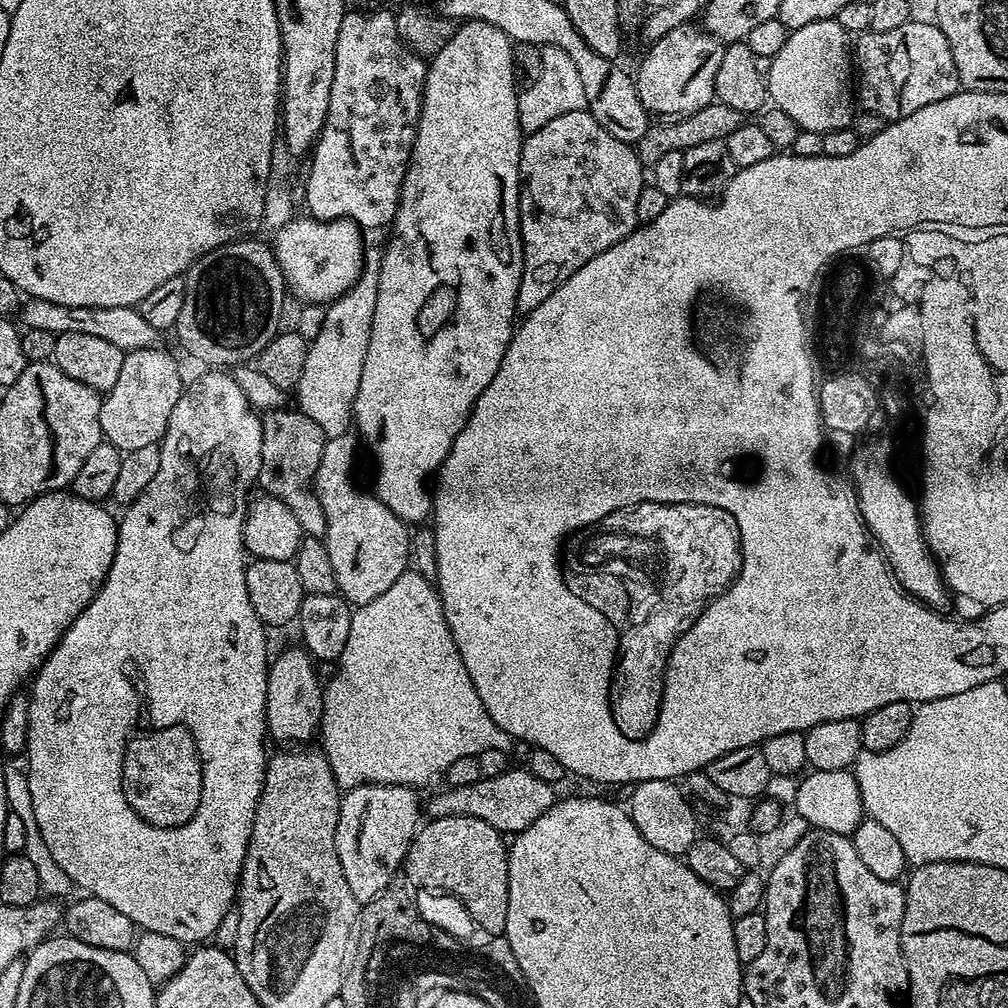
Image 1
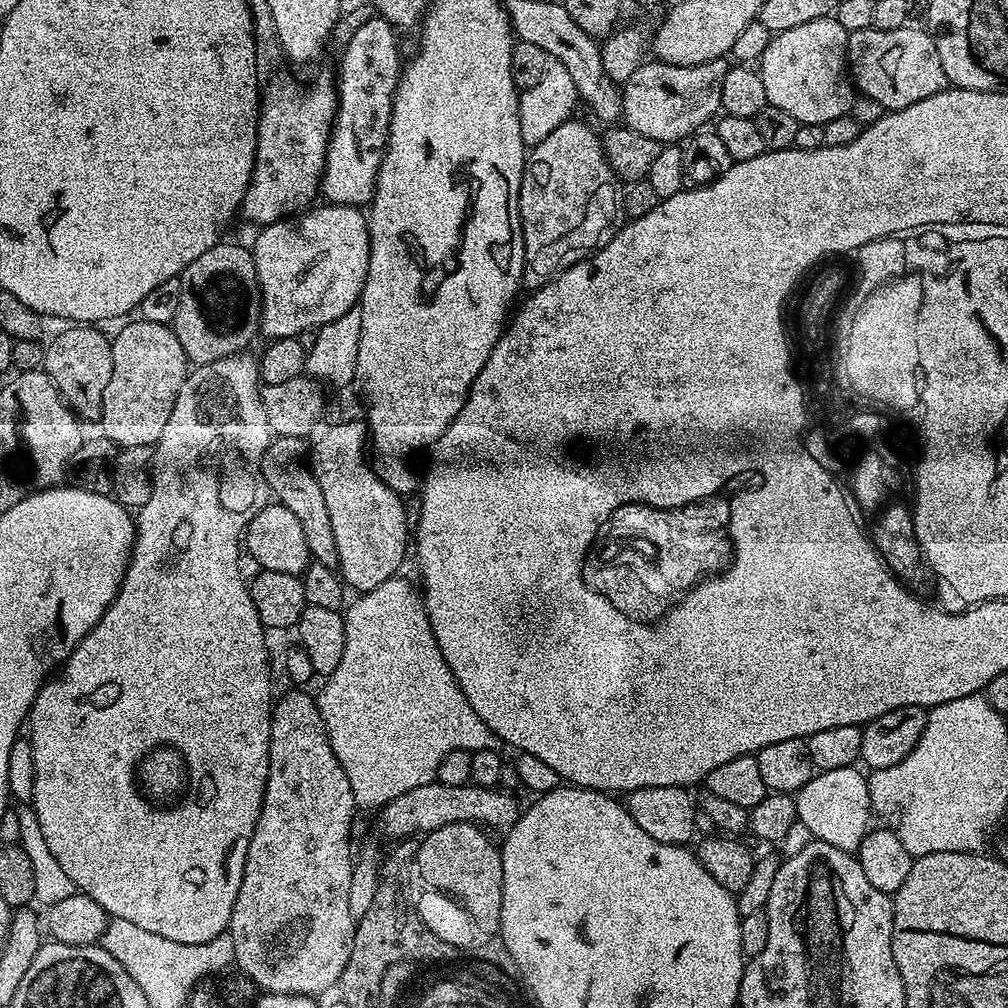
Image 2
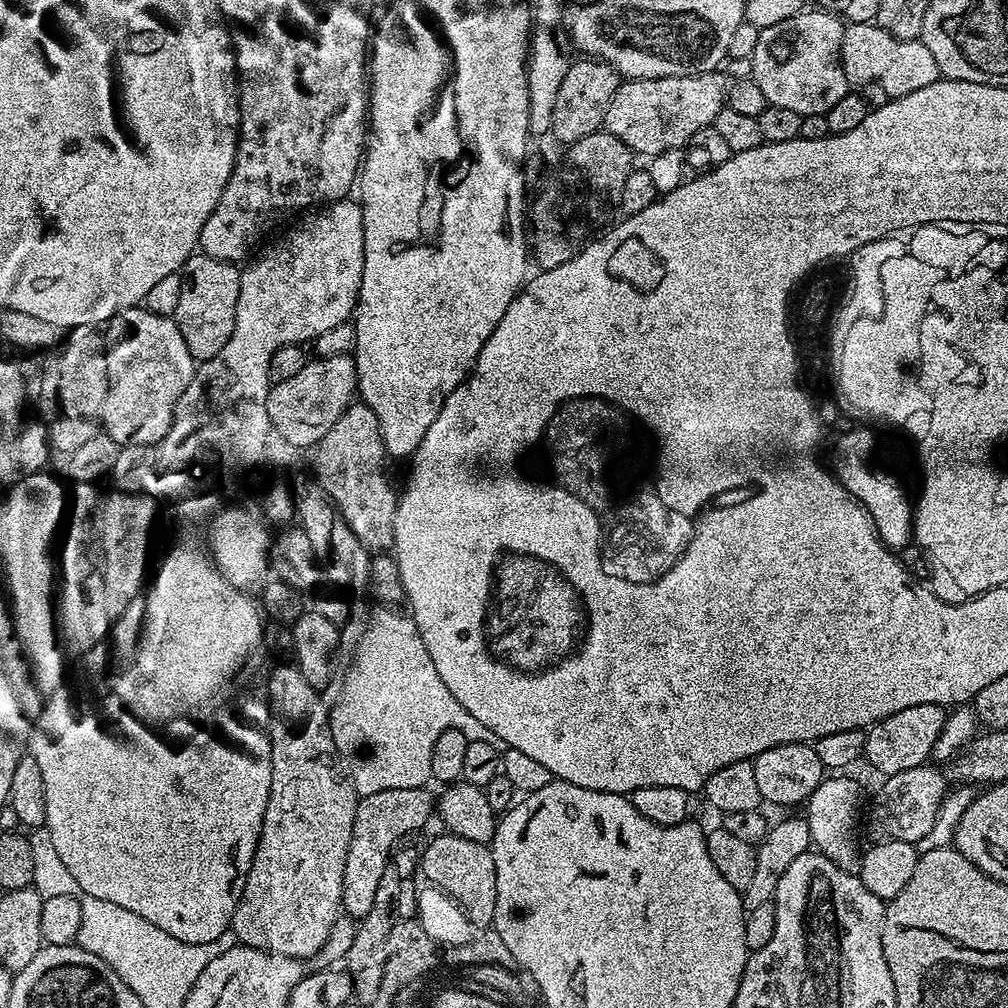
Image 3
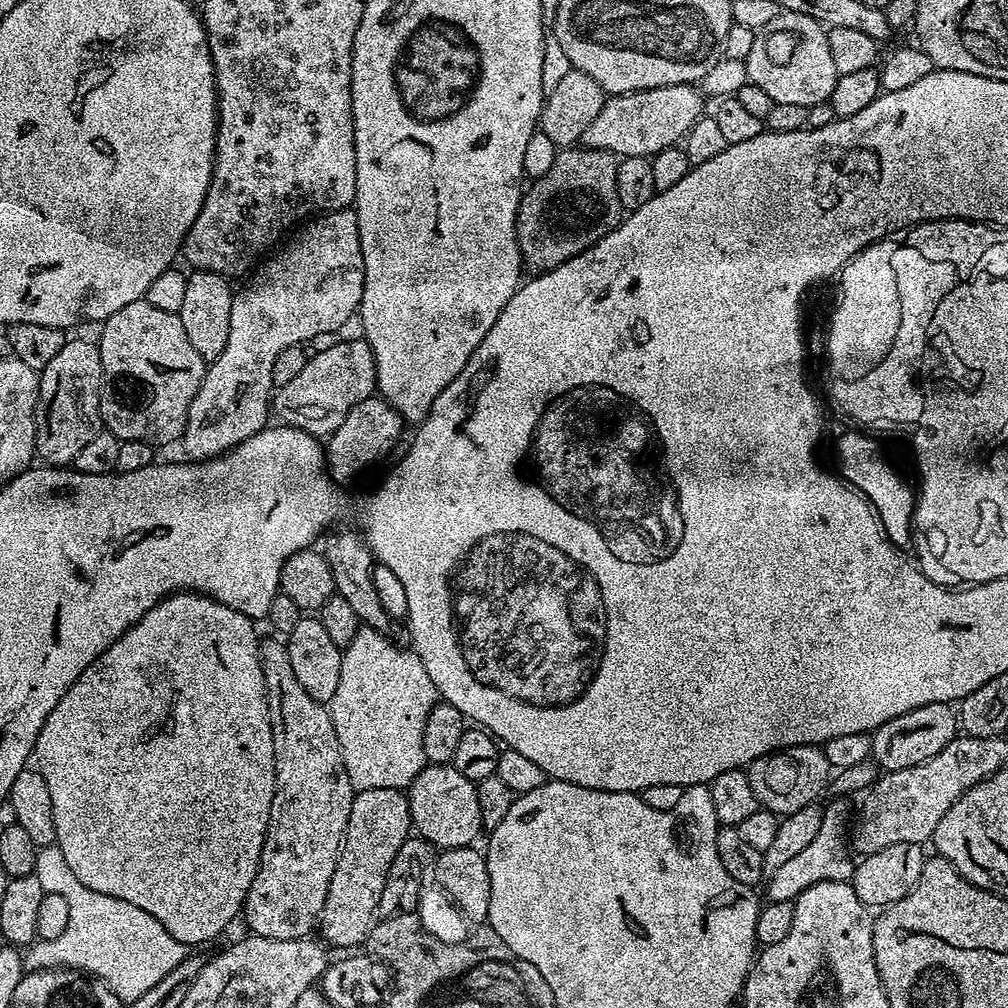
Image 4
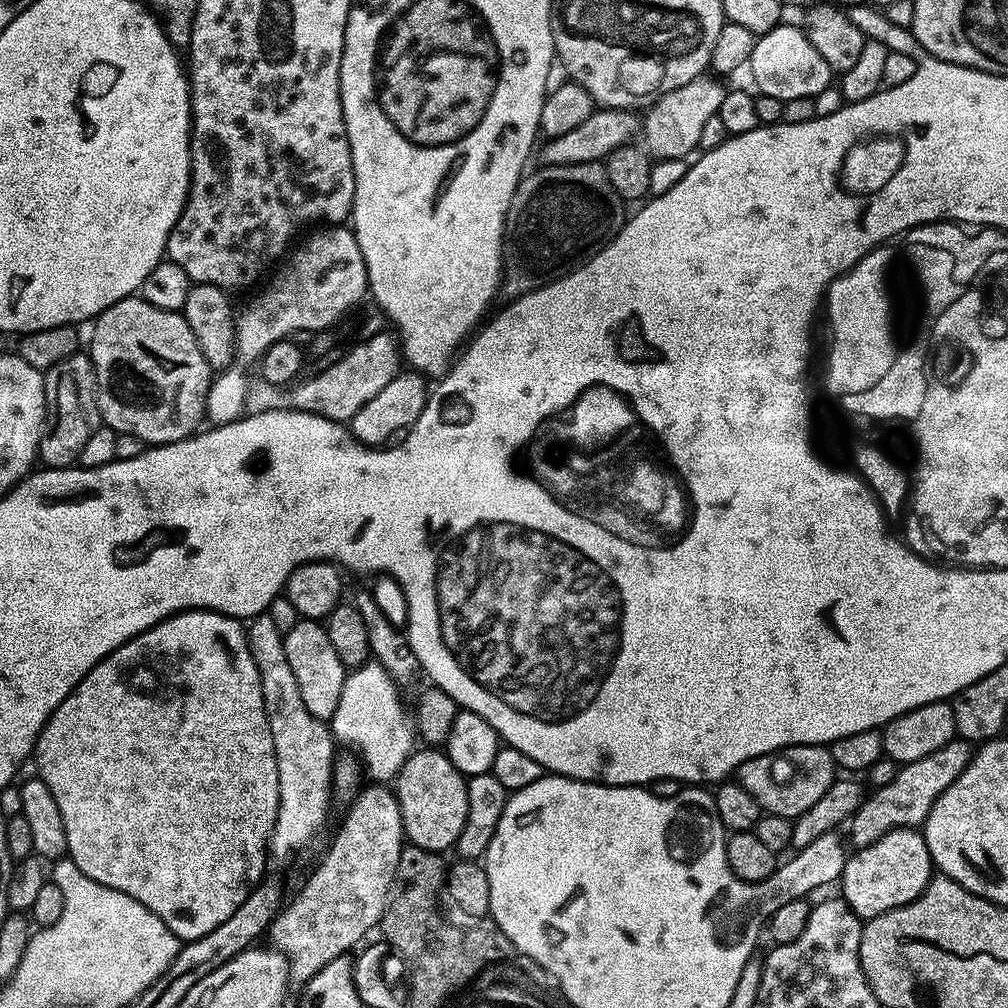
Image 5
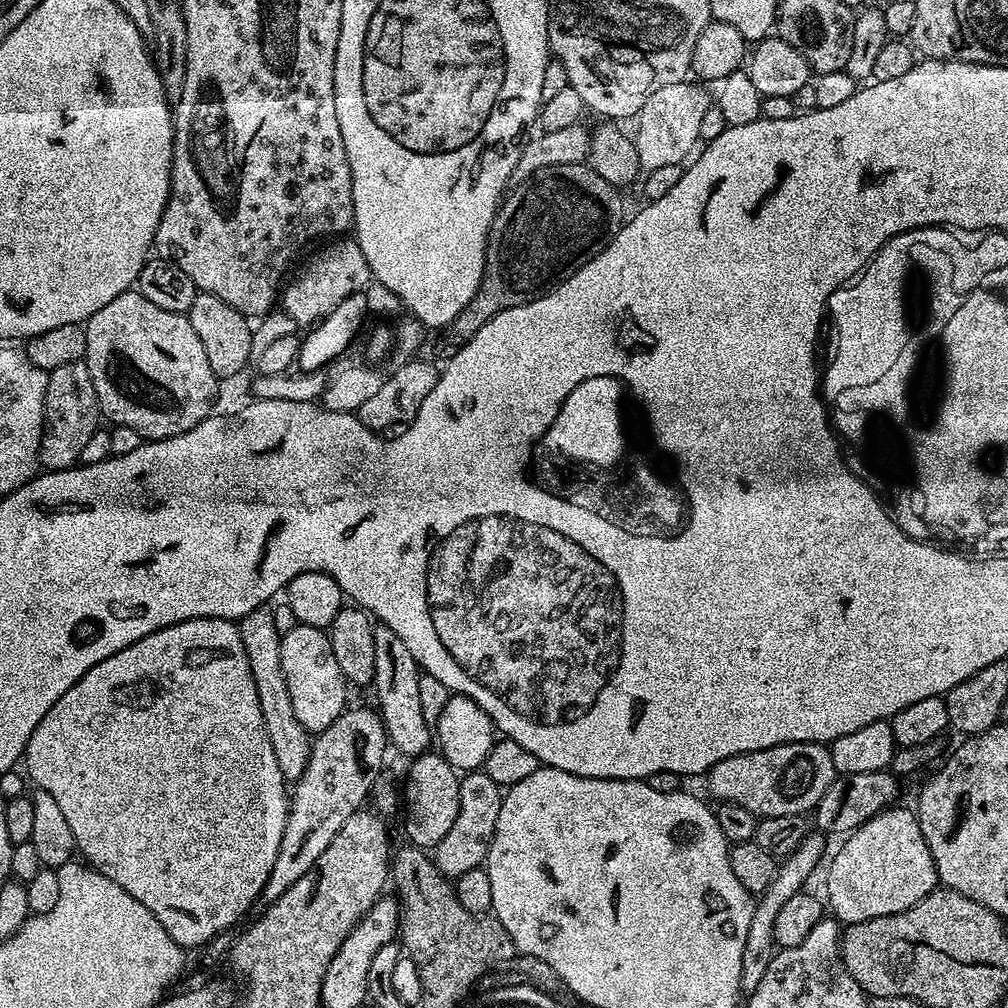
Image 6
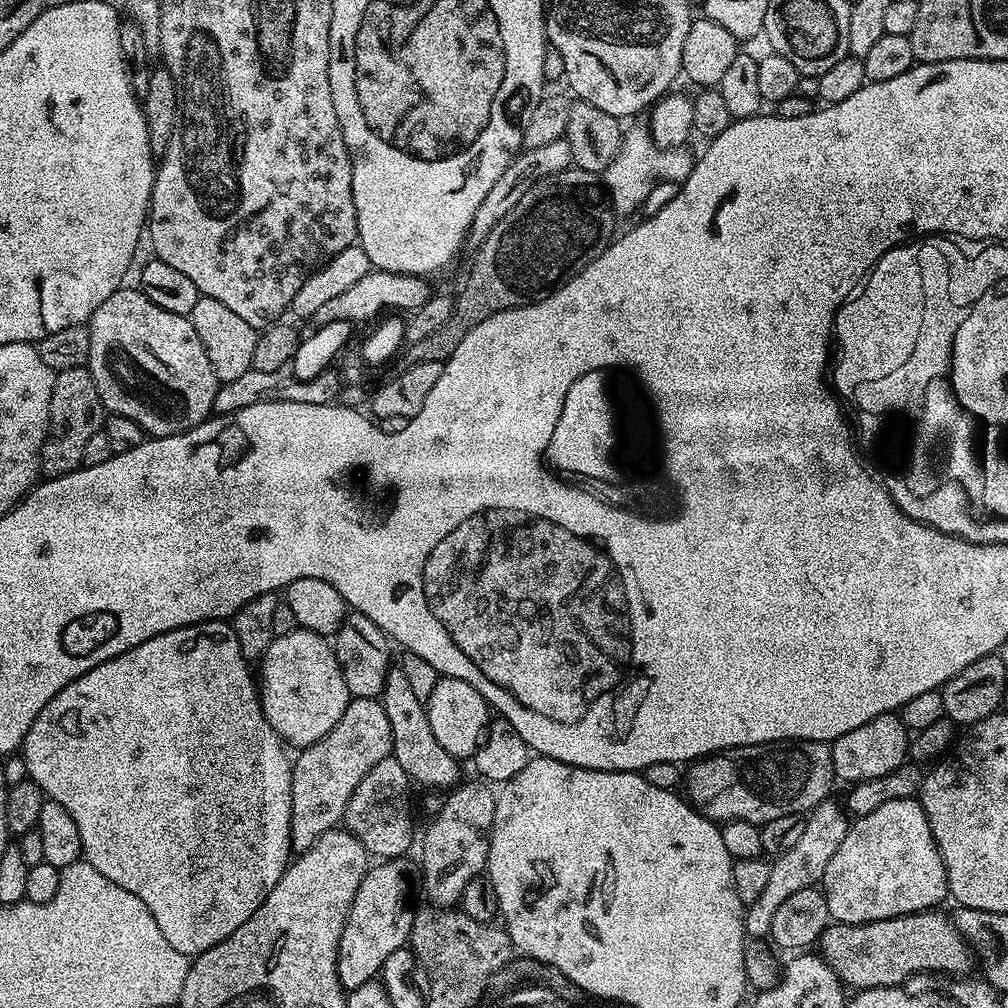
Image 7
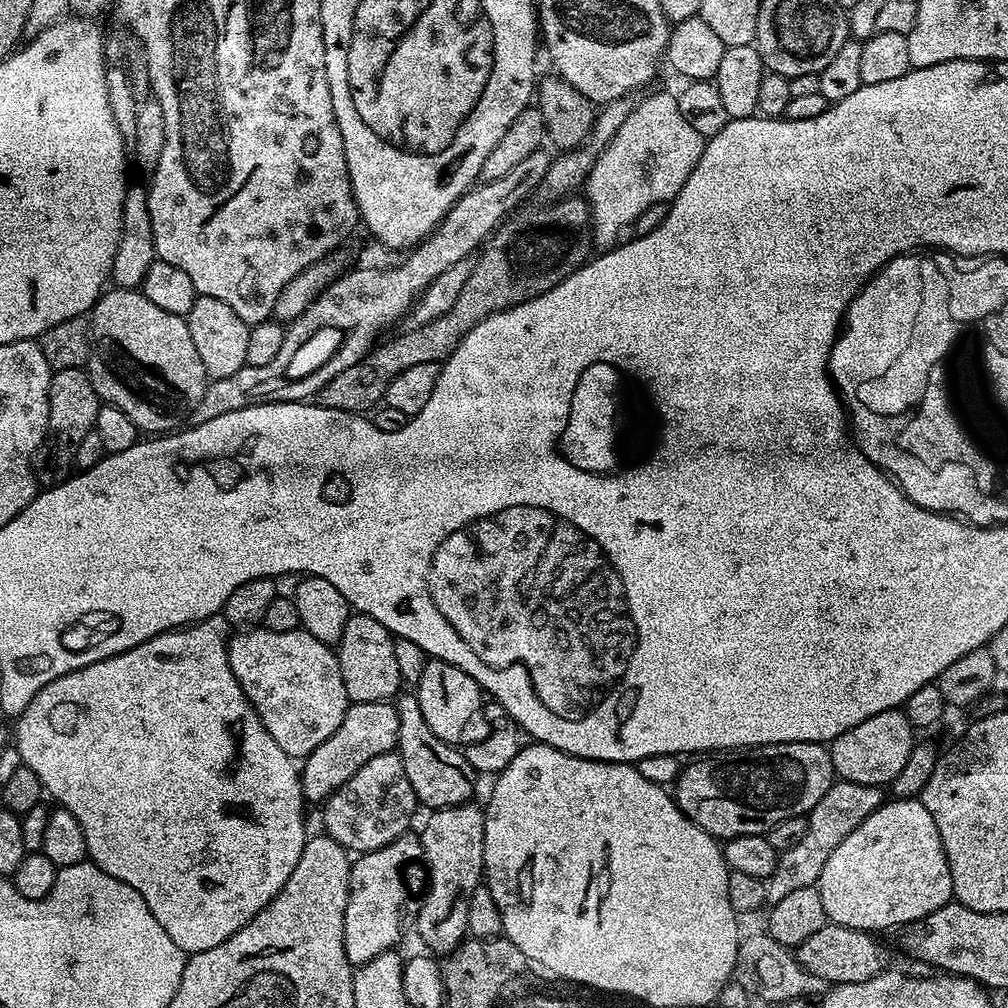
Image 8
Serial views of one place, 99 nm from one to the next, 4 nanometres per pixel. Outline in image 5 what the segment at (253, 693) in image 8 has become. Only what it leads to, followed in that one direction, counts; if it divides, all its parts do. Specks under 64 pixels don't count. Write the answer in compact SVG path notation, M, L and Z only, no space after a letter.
M297 619L294 630L284 633L284 645L286 659L290 662L290 670L294 670L298 694L302 694L306 710L310 710L314 718L331 721L334 710L338 710L338 698L342 698L346 669L342 658L338 658L334 645L330 643L327 627L318 620Z

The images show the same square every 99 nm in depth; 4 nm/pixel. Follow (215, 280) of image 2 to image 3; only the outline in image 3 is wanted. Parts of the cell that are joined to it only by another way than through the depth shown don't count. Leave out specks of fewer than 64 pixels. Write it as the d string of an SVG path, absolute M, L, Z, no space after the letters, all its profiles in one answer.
M194 254L182 269L182 295L174 317L178 330L186 342L186 350L198 361L214 358L230 334L234 334L234 318L238 314L238 290L241 269L218 258Z

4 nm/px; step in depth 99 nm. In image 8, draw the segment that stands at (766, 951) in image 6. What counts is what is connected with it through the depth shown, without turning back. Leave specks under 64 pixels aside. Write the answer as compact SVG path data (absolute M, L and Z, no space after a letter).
M841 779L833 781L830 790L826 790L826 794L807 813L807 830L801 841L779 855L775 872L767 881L767 901L773 904L782 901L791 891L817 885L827 859L838 848L839 843L847 834L862 826L862 822L866 822L866 818L870 818L870 814L874 814L874 810L878 810L885 803L886 796L882 793L880 788L874 786Z

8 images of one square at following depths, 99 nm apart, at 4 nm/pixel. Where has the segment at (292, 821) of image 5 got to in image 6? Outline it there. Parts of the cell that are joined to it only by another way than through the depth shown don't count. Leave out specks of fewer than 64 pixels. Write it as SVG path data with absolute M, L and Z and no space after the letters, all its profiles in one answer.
M265 606L250 610L238 621L242 646L246 650L246 658L250 662L250 674L254 674L254 686L258 690L258 706L262 706L262 718L266 722L266 734L270 734L270 746L274 746L274 758L278 758L278 770L282 770L285 781L294 782L306 770L306 762L310 758L313 737L294 718L294 706L290 703L290 690L286 690L286 674L282 674L282 646L280 638L282 633L278 626L274 626L272 608Z

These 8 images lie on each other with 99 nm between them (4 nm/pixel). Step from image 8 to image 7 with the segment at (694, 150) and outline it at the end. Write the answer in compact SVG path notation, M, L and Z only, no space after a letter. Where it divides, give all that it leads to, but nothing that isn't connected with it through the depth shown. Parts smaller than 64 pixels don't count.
M647 127L632 128L623 133L620 149L616 157L602 173L602 183L608 189L608 199L617 213L635 213L646 202L646 194L654 190L656 184L674 182L680 184L690 174L694 156L683 147L659 148L652 140Z

